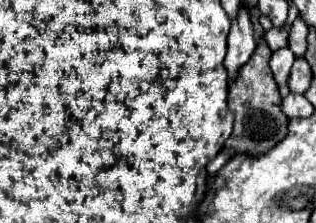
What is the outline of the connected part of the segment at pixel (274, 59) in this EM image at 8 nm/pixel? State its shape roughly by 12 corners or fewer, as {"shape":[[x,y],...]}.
{"shape":[[289,47],[273,51],[271,71],[287,85],[295,55]]}

